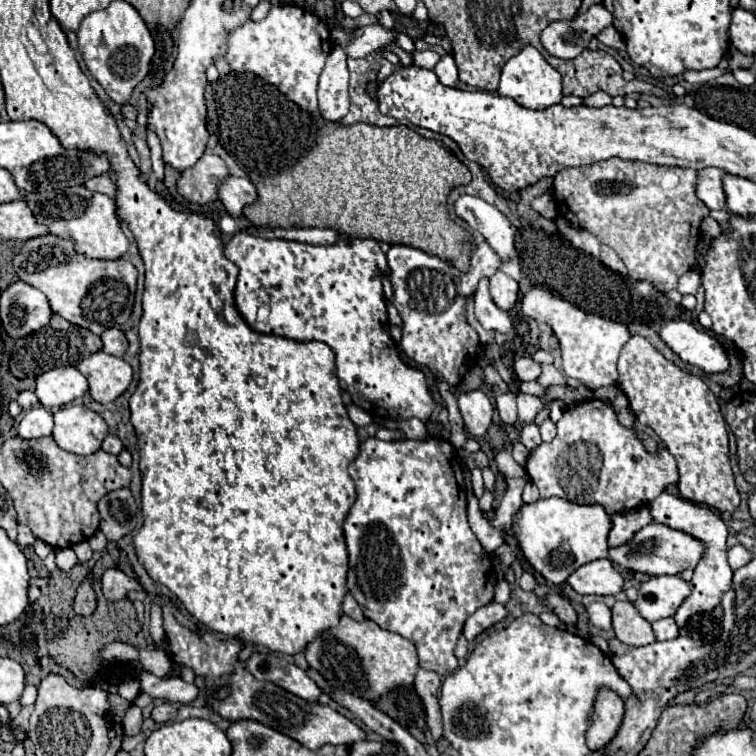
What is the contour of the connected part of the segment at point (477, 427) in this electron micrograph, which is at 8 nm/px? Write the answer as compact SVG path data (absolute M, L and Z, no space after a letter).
M480 389L464 393L464 421L466 421L466 429L472 435L486 435L492 423L492 413L494 409L490 397L484 395Z

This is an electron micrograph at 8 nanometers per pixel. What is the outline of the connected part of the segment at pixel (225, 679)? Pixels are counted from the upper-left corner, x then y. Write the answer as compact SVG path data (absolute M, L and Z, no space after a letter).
M164 599L166 607L164 607L164 629L166 629L166 637L168 637L168 649L170 649L170 659L172 663L180 669L180 667L190 667L194 669L196 675L206 677L208 685L224 685L230 683L230 695L228 699L220 701L214 695L210 695L210 703L212 709L222 715L228 721L240 721L240 719L254 719L260 721L284 735L290 735L292 739L296 739L298 743L302 743L308 749L320 749L322 745L352 745L356 741L364 741L366 733L352 723L348 717L340 715L336 709L328 707L328 705L320 705L316 701L306 701L300 699L284 689L280 689L274 683L266 683L266 681L258 681L254 679L246 669L244 663L238 661L238 653L242 649L242 645L238 641L220 641L216 639L212 633L192 633L188 629L184 629L182 625L178 625L178 621L174 619L174 605L170 603L170 599Z

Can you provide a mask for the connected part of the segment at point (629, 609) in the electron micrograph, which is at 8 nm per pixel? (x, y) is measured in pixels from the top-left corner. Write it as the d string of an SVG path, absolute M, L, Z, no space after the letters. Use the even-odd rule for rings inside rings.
M616 601L612 607L612 629L616 637L630 645L630 647L642 647L648 643L654 643L654 631L650 623L640 617L636 607L630 601Z

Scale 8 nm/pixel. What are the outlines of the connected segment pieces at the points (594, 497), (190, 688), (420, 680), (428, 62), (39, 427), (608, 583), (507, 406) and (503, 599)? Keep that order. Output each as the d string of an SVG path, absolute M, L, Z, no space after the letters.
M590 399L582 401L580 405L568 407L556 427L558 435L550 443L540 443L538 447L534 447L526 461L526 473L530 481L540 489L540 495L544 499L556 495L580 505L602 503L608 513L622 513L640 505L648 505L654 497L658 497L658 493L678 481L678 469L672 453L666 447L662 447L658 455L646 453L634 433L616 421L616 413L606 401Z
M142 673L140 687L154 699L162 699L168 703L192 703L200 689L194 683L186 683L180 677L156 677L152 673Z
M418 669L414 689L418 691L418 695L426 707L428 727L430 727L434 741L442 739L442 715L440 715L440 705L438 705L438 695L436 695L440 685L442 685L442 677L438 677L438 673Z
M414 51L410 53L412 55L412 61L418 65L418 67L426 67L426 69L434 69L434 65L440 61L440 55L434 53L434 51Z
M32 407L30 411L24 413L20 427L18 427L18 435L24 439L36 439L36 437L46 437L52 435L52 413L44 407Z
M610 559L582 565L568 577L568 583L580 595L618 595L624 589L624 577Z
M512 391L496 397L496 409L500 413L502 423L506 423L506 425L516 423L516 395Z
M500 580L495 585L494 601L500 604L506 604L511 598L511 586L506 580Z

